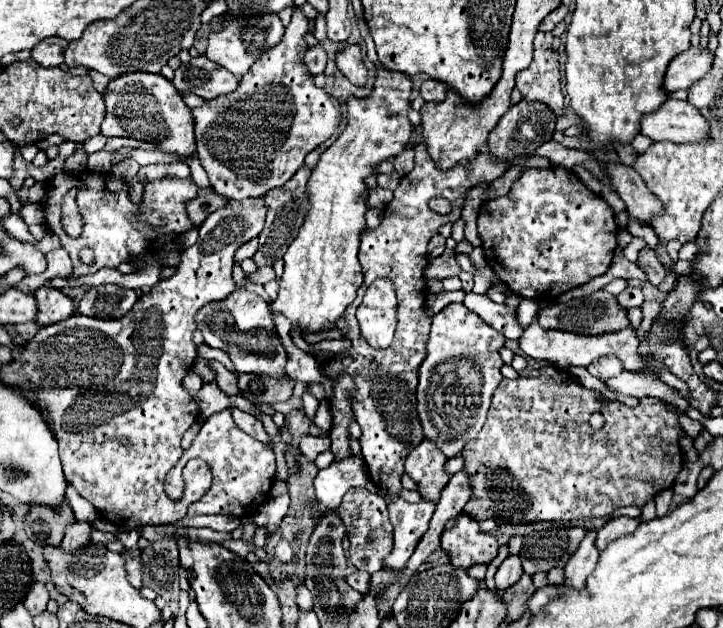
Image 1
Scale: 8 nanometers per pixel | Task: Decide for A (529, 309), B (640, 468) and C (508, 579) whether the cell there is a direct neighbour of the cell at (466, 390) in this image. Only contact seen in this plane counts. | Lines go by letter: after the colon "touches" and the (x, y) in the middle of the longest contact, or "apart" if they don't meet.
A: apart
B: touches (486, 415)
C: apart

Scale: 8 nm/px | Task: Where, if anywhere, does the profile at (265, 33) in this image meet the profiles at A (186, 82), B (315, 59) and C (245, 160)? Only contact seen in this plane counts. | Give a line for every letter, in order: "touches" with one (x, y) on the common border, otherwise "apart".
A: touches (222, 66)
B: apart
C: touches (265, 51)

